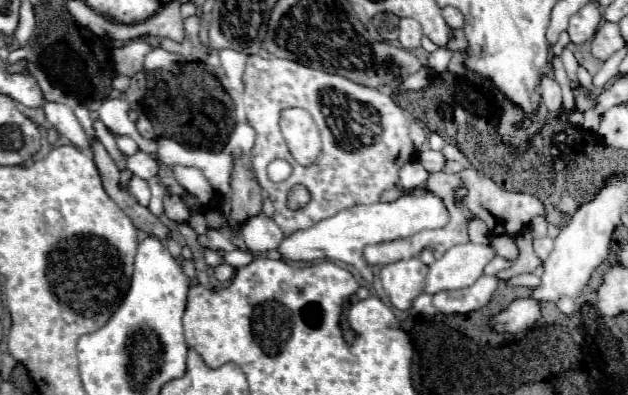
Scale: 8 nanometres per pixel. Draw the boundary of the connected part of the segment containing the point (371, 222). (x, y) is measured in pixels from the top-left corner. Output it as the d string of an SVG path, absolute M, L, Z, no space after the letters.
M415 191L415 195L403 195L393 203L373 203L373 205L357 205L345 209L329 219L315 223L309 229L295 231L287 235L279 253L289 261L315 261L315 259L331 259L351 263L361 269L361 251L367 245L375 245L381 241L393 241L401 237L411 237L421 229L439 229L449 221L449 213L441 199L427 191Z

